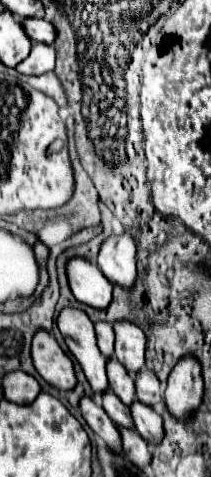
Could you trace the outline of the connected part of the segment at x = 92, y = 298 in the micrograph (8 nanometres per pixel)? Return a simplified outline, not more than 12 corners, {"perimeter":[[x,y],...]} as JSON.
{"perimeter":[[71,259],[67,275],[77,301],[107,309],[113,285],[97,265]]}

